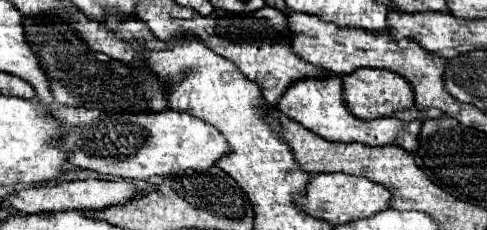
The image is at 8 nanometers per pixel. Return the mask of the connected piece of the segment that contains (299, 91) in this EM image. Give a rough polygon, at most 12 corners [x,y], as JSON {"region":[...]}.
{"region":[[341,77],[295,83],[277,109],[327,141],[415,151],[421,121],[363,121]]}

